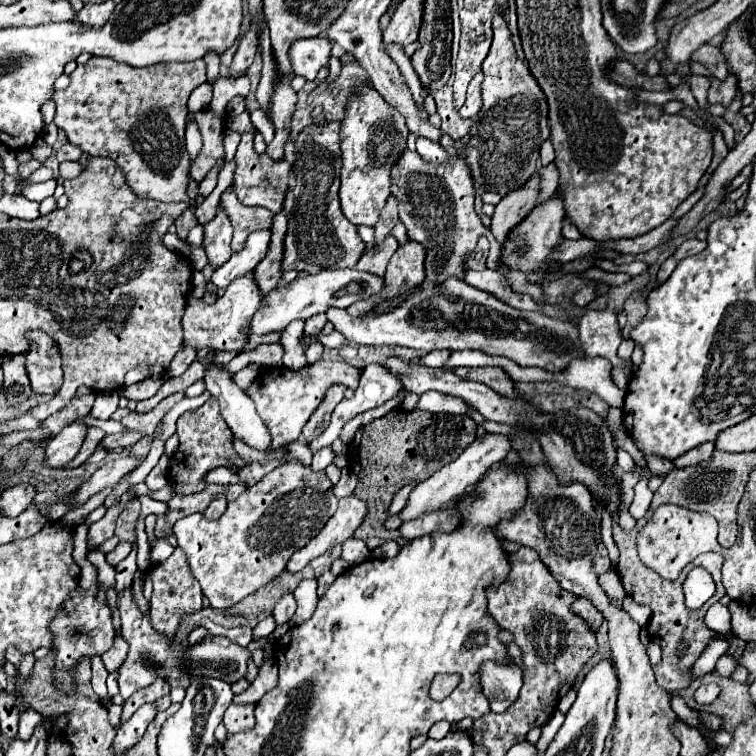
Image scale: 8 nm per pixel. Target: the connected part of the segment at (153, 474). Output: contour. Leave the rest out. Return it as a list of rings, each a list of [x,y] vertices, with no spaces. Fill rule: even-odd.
[[[162,455],[160,461],[158,461],[158,465],[156,465],[156,467],[148,473],[148,477],[146,477],[146,485],[148,485],[150,491],[162,489],[162,487],[170,481],[170,477],[168,477],[168,467],[170,467],[170,459],[168,459],[166,455]]]

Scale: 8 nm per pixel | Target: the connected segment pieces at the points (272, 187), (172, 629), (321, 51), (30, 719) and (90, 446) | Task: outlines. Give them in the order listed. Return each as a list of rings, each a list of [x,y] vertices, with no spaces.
[[[252,133],[242,135],[242,141],[240,141],[236,157],[234,157],[236,171],[234,171],[234,179],[232,179],[230,187],[236,191],[236,195],[238,195],[238,199],[242,203],[260,205],[260,207],[270,209],[272,213],[278,213],[282,203],[284,203],[284,193],[288,189],[288,173],[290,173],[292,165],[286,159],[274,161],[274,159],[270,159],[266,155],[258,155],[252,149],[252,141],[254,141]]]
[[[176,547],[174,553],[166,561],[162,561],[162,565],[160,563],[152,565],[146,571],[146,577],[150,577],[152,585],[154,585],[154,593],[152,593],[152,627],[156,631],[160,631],[168,641],[174,641],[174,637],[178,633],[178,627],[184,621],[184,617],[202,609],[204,595],[202,595],[200,583],[190,575],[184,551],[180,547]]]
[[[324,37],[312,39],[296,39],[292,43],[288,57],[292,63],[292,73],[306,77],[306,81],[314,81],[316,73],[328,63],[330,57],[330,41]]]
[[[22,709],[22,717],[20,717],[20,731],[18,731],[18,735],[24,739],[28,739],[30,735],[32,735],[32,729],[38,725],[42,721],[42,715],[38,713],[38,711],[34,711],[34,709]]]
[[[90,427],[88,435],[80,449],[80,453],[73,459],[72,463],[65,465],[63,468],[79,467],[83,464],[94,452],[94,449],[99,445],[102,440],[102,430],[99,428]]]

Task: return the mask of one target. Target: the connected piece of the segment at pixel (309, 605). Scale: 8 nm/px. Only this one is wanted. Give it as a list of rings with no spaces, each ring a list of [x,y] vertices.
[[[304,579],[296,591],[294,597],[298,601],[298,611],[294,613],[294,617],[290,619],[290,625],[300,625],[306,619],[312,617],[316,603],[318,603],[318,595],[316,595],[316,579]]]

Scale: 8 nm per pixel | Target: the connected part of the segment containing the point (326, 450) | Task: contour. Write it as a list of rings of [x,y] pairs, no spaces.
[[[322,447],[320,451],[314,453],[314,459],[312,459],[310,469],[312,469],[312,471],[326,469],[326,467],[332,463],[332,459],[334,459],[334,451],[332,451],[332,447]]]

